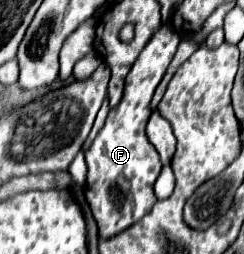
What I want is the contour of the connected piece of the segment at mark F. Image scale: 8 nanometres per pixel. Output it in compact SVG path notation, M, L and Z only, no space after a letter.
M162 22L162 28L146 44L126 76L126 90L116 108L108 112L108 118L94 138L86 154L86 202L98 226L100 238L112 238L122 230L136 224L156 202L154 182L162 170L156 148L146 138L146 124L152 114L150 100L162 80L174 52L178 48L178 34L170 28L170 22Z

